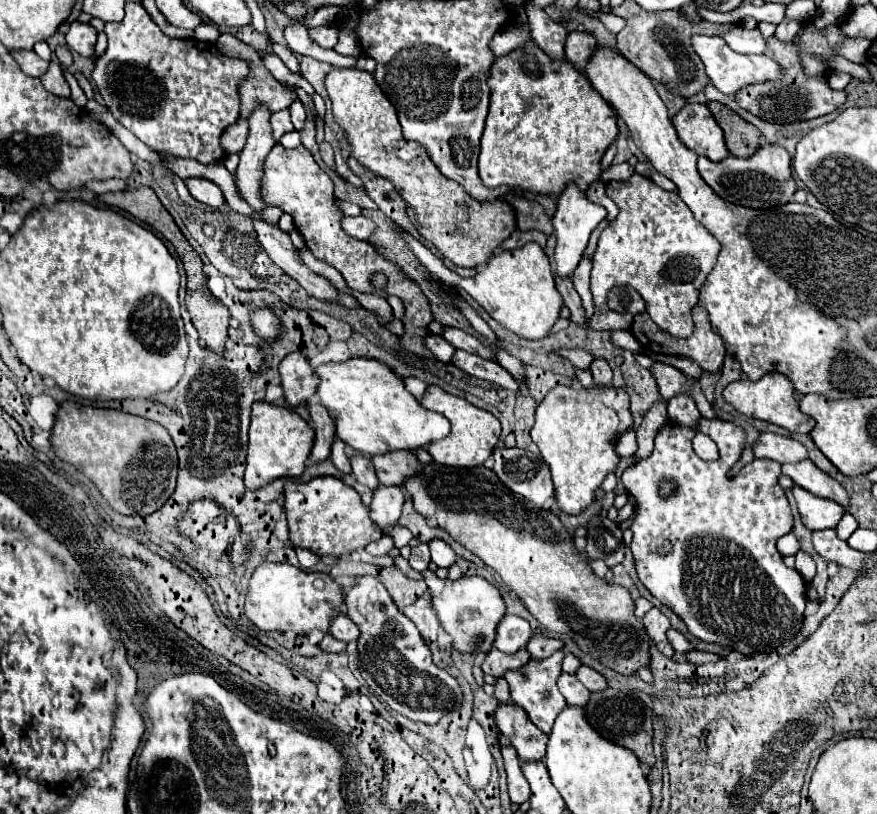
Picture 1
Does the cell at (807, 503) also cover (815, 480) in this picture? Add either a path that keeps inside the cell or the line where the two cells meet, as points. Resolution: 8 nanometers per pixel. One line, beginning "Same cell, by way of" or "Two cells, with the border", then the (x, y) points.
Two cells, with the border (795, 486), (802, 487), (802, 489), (809, 491), (816, 497), (831, 499), (839, 503), (845, 510)

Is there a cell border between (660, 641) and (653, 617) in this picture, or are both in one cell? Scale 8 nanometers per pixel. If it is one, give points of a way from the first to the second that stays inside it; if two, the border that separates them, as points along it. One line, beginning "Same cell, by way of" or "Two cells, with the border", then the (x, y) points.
Same cell, by way of (655, 629)

